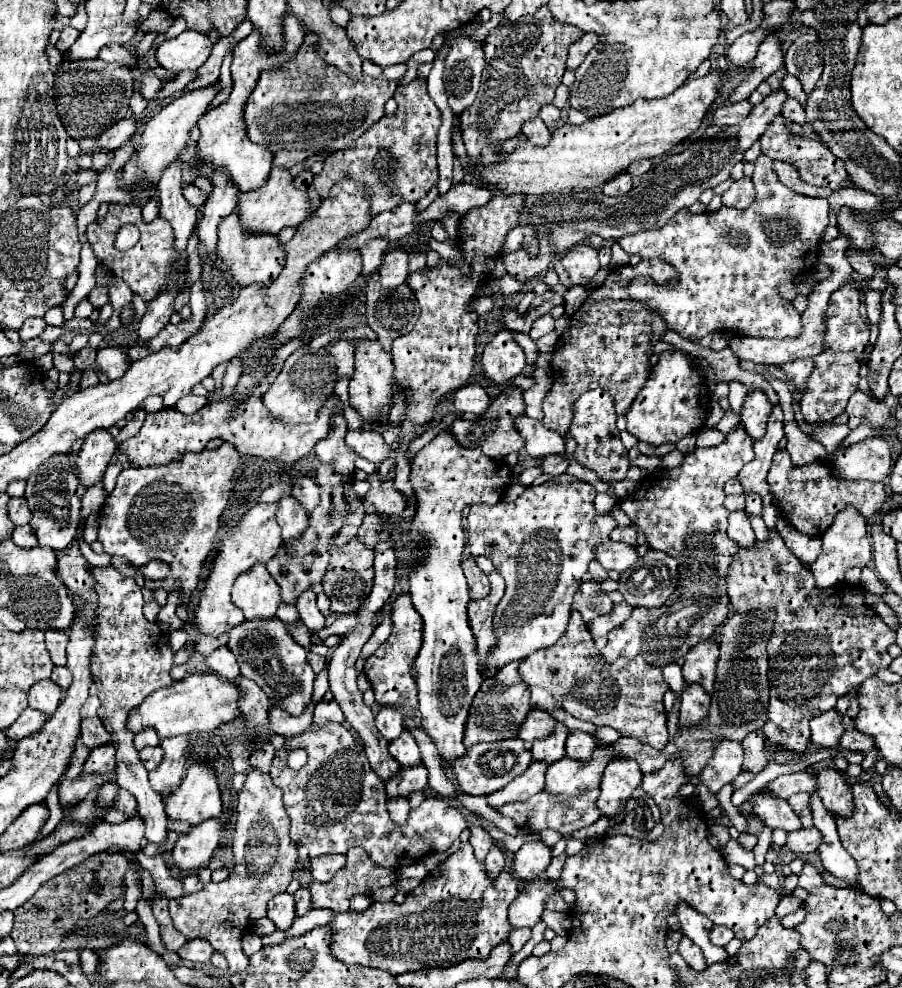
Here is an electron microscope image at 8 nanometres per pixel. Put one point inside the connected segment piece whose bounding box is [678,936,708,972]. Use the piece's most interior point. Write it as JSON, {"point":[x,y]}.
{"point":[690,952]}

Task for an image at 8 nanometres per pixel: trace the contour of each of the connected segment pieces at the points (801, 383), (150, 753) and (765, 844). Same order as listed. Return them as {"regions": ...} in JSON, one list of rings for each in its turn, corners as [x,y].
{"regions":[[[[812,358],[794,360],[794,362],[788,362],[788,364],[780,364],[778,368],[796,386],[796,400],[800,400],[802,398],[802,392],[806,388],[806,380],[810,378],[810,374],[814,370],[814,360]]],[[[146,746],[146,748],[142,748],[142,750],[138,752],[138,756],[140,756],[140,760],[142,760],[142,764],[144,764],[146,770],[154,770],[154,768],[160,764],[164,752],[162,752],[160,746],[156,746],[156,748]]],[[[764,827],[763,831],[757,836],[758,842],[753,851],[758,865],[762,865],[765,862],[765,855],[772,843],[772,832],[773,829]]]]}

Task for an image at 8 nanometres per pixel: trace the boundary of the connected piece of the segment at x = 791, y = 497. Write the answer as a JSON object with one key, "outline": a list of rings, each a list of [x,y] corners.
{"outline":[[[780,450],[774,456],[766,482],[770,486],[772,496],[776,498],[780,516],[786,518],[798,532],[810,534],[810,536],[822,536],[828,530],[828,526],[832,524],[834,516],[848,506],[856,508],[864,518],[872,518],[876,512],[880,512],[884,498],[886,498],[882,482],[836,480],[832,476],[832,470],[826,466],[826,462],[816,462],[816,464],[810,464],[804,468],[794,468],[786,450]]]}

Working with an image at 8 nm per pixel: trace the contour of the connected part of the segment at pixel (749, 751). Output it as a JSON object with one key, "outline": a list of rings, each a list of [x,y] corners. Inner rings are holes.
{"outline":[[[762,730],[750,732],[742,740],[742,748],[744,748],[744,762],[742,762],[740,774],[734,780],[734,788],[740,788],[740,786],[748,784],[768,764],[768,758],[764,756],[764,736],[762,736]]]}

